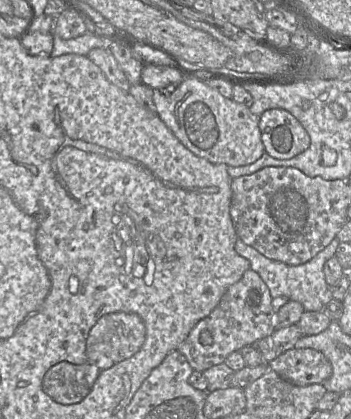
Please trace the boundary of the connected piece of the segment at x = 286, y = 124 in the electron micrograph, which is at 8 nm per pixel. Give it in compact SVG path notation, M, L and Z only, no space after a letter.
M273 108L259 117L259 129L265 152L276 159L291 159L310 146L310 137L302 124L287 110Z

